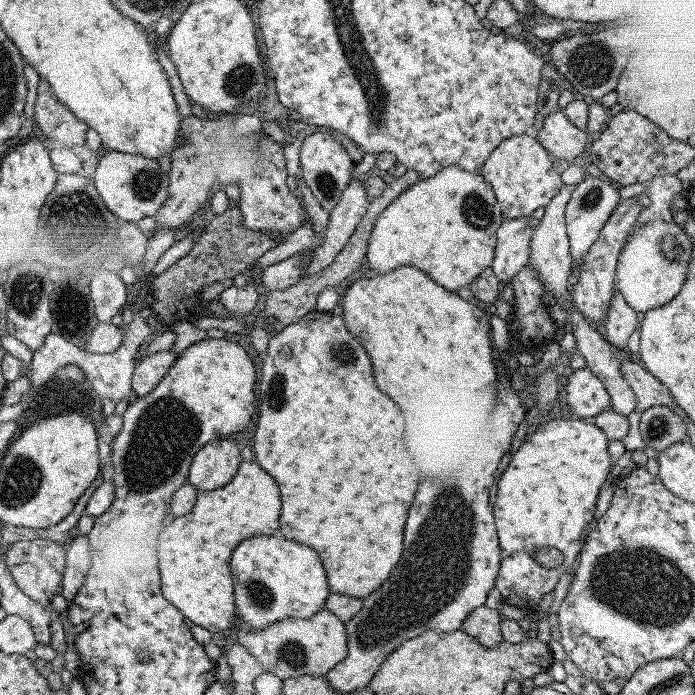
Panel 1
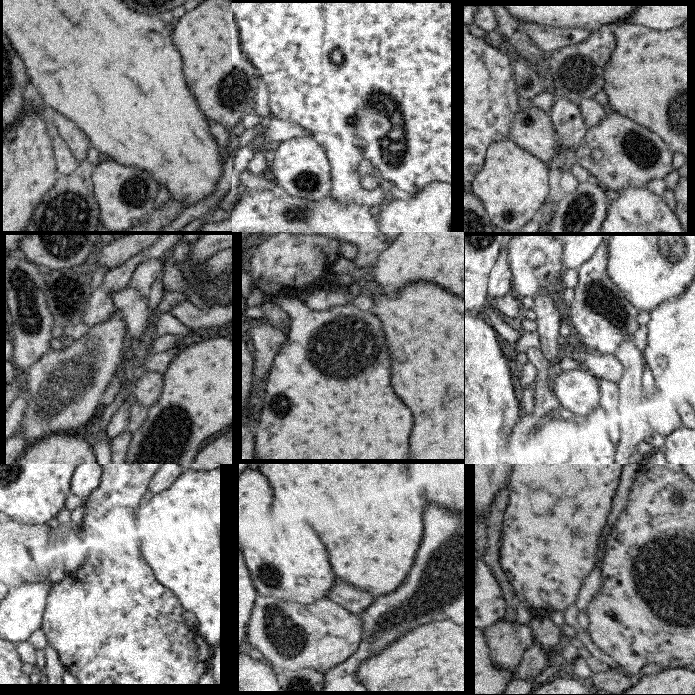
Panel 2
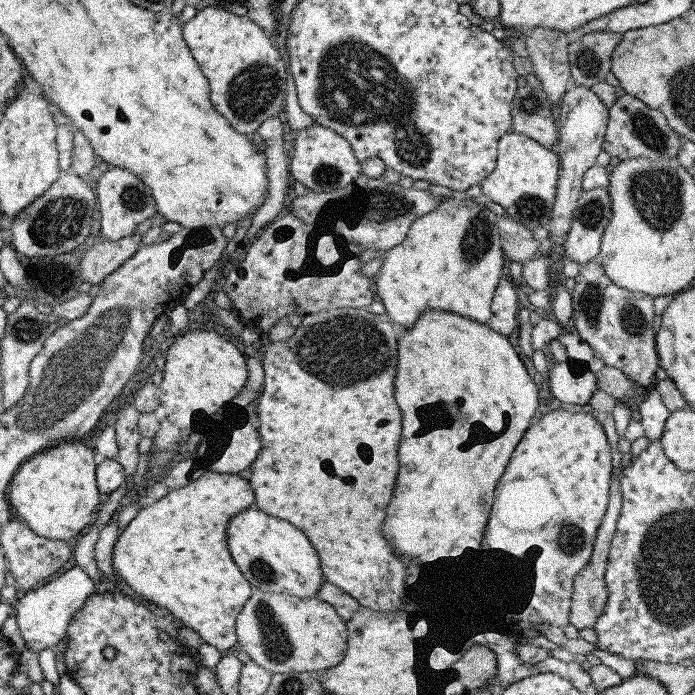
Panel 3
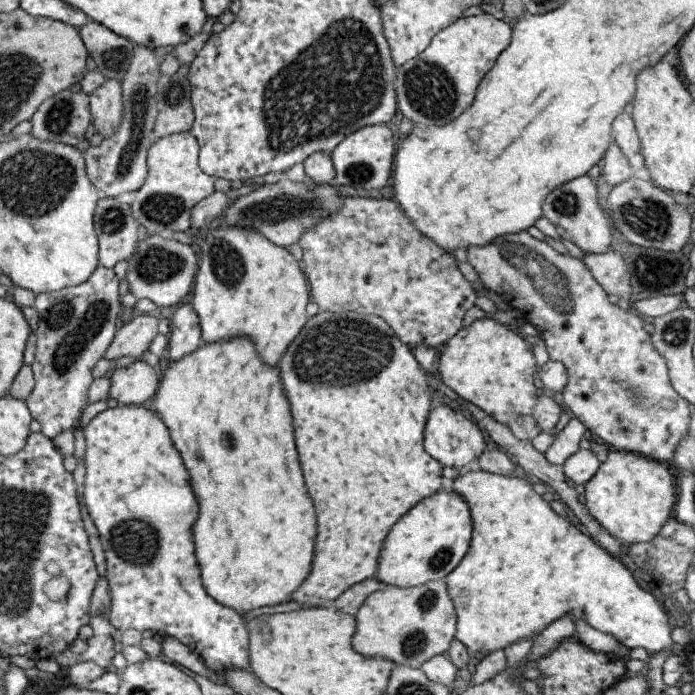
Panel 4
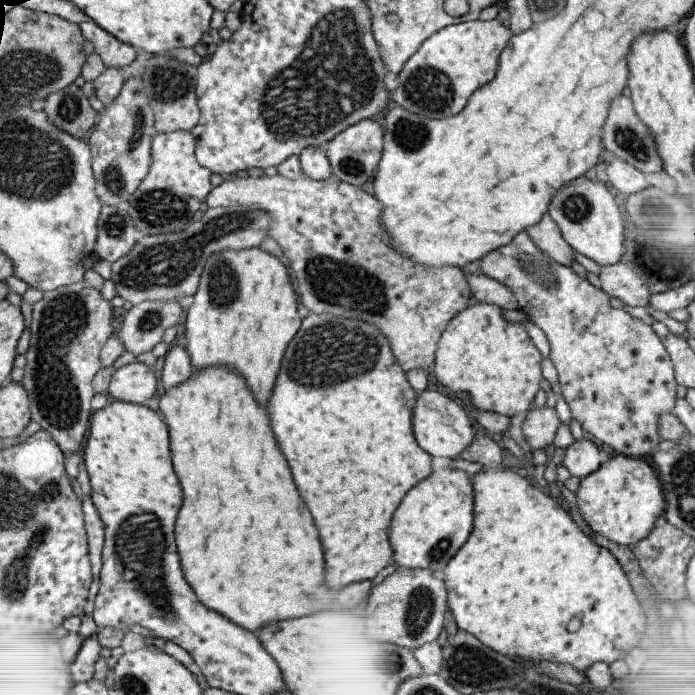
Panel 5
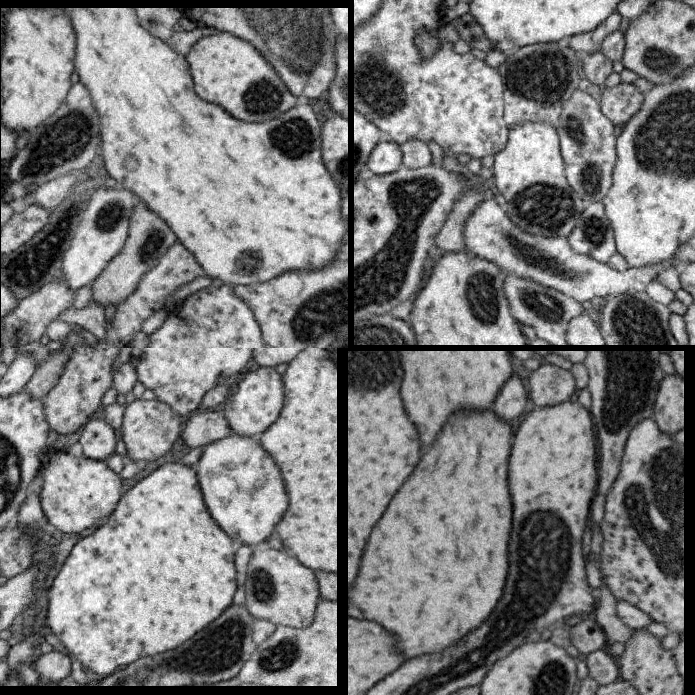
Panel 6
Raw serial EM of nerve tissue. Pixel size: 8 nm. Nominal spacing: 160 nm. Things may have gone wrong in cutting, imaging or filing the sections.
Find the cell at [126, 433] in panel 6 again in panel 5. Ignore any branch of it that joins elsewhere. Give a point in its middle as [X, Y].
[540, 427]

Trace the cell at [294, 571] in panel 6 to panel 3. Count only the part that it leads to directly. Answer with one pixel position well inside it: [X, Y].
[283, 634]

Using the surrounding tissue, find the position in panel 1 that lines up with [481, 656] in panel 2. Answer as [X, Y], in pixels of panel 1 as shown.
[465, 659]

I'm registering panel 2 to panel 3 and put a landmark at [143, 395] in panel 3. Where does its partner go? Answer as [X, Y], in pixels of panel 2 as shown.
[144, 399]

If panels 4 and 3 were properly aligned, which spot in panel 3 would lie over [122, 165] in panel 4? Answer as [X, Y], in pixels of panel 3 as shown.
[572, 165]

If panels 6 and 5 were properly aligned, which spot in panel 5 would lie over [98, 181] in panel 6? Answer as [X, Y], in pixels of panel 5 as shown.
[596, 174]

